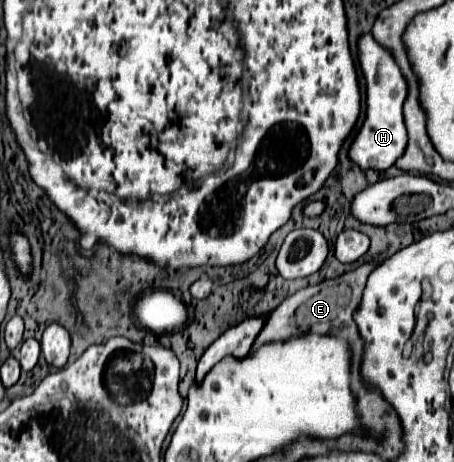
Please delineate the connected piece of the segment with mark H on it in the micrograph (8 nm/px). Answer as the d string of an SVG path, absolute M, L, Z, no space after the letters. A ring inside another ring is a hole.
M370 33L362 35L358 41L358 59L366 77L366 119L350 147L350 155L352 161L356 161L356 165L360 165L362 169L384 171L404 155L408 145L408 133L402 113L402 105L408 95L408 83L394 55L386 47L382 47Z

